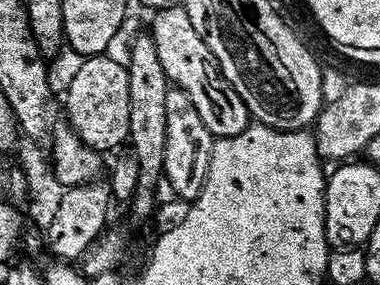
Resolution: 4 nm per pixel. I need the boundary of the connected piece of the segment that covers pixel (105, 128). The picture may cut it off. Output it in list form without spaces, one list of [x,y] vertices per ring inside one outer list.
[[[111,55],[89,56],[79,61],[76,73],[68,84],[68,97],[62,100],[66,119],[78,138],[95,152],[107,154],[127,141],[130,130],[130,82],[123,63],[111,60]]]

